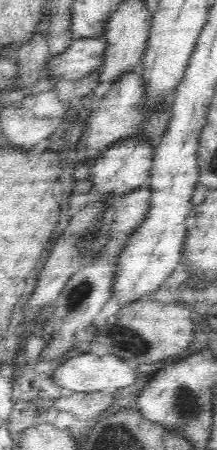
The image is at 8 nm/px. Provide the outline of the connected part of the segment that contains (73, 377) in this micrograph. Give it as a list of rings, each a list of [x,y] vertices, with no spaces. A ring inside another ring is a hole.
[[[78,354],[62,361],[57,371],[53,373],[53,380],[59,387],[71,389],[77,393],[93,393],[93,391],[103,391],[114,395],[115,391],[125,389],[135,383],[135,367],[119,356],[106,354],[96,356],[94,354]]]

